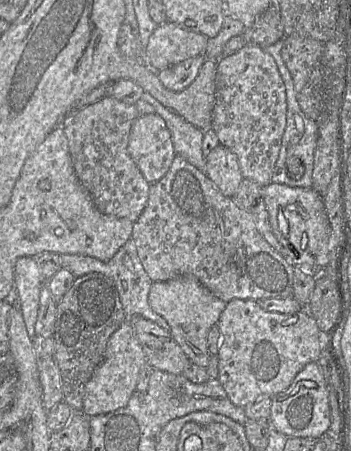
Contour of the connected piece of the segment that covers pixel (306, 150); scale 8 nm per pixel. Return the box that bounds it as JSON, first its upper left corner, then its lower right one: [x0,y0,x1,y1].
[262,39,319,188]

